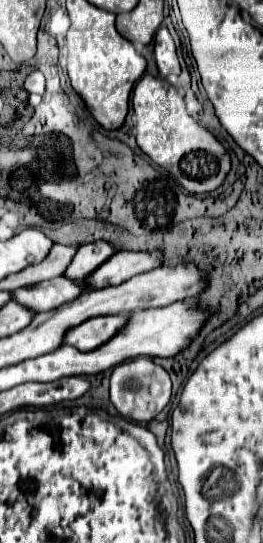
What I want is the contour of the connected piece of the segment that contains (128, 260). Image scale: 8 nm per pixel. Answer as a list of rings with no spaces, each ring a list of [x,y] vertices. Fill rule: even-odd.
[[[119,251],[111,255],[101,269],[95,269],[91,277],[83,279],[87,289],[103,289],[109,285],[119,285],[139,273],[151,271],[159,267],[161,255],[159,253],[133,253],[133,251]]]

